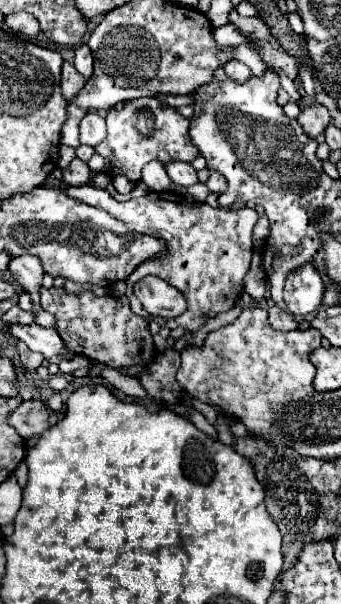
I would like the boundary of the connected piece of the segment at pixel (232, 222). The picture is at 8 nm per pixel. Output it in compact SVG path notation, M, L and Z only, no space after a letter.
M91 186L67 188L65 194L73 200L81 200L89 206L107 210L111 216L125 222L129 230L151 234L165 240L165 252L161 252L161 256L143 260L141 266L137 266L133 274L127 278L127 298L131 300L131 310L137 316L139 302L133 296L133 284L149 274L163 278L165 282L181 290L187 298L187 312L171 320L171 328L183 326L189 332L197 332L207 324L207 320L235 306L235 300L243 290L243 278L247 276L251 266L251 232L259 218L253 208L241 208L233 212L225 208L211 208L209 204L189 204L183 196L173 192L149 192L141 198L131 198L127 202L117 202L109 196L109 192Z

